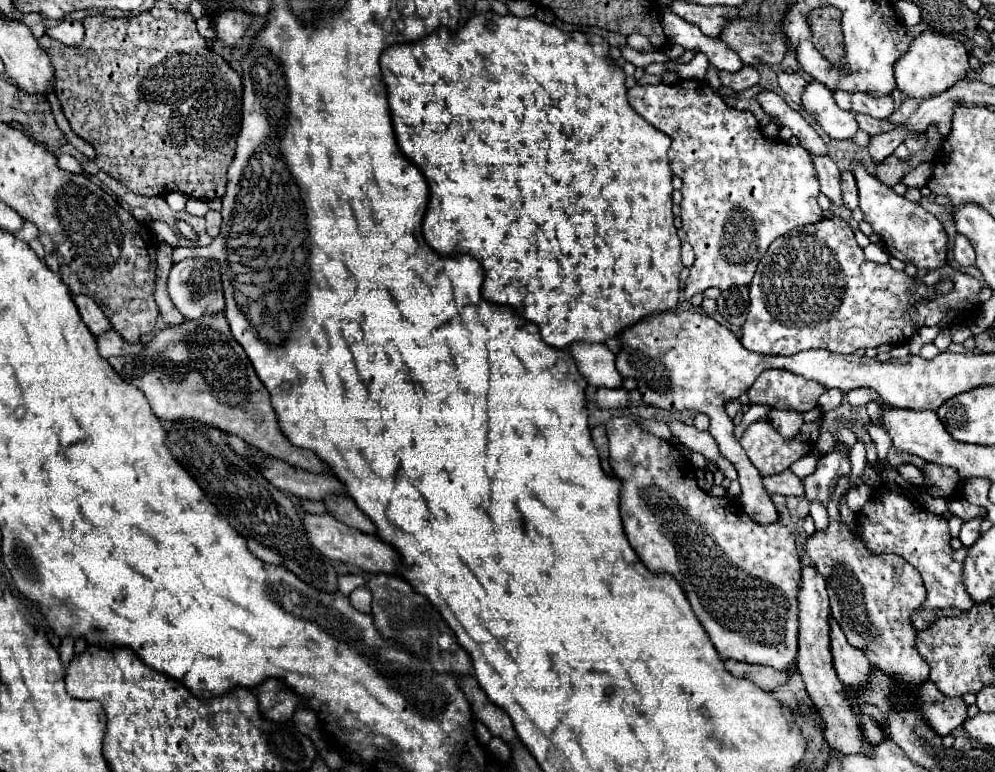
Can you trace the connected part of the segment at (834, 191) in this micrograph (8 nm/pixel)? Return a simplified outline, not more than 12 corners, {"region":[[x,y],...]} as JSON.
{"region":[[829,155],[813,157],[821,193],[843,205],[841,171]]}

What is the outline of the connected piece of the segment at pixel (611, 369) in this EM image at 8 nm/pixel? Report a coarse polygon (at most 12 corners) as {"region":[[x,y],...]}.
{"region":[[571,343],[591,387],[621,387],[615,353],[601,343]]}

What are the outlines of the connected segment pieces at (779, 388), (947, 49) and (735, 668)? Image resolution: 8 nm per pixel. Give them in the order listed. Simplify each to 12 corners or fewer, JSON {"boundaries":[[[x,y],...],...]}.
{"boundaries":[[[779,369],[763,371],[751,403],[799,413],[815,409],[825,387]],[[923,31],[895,61],[897,89],[939,95],[969,67],[965,43]],[[725,659],[725,669],[773,691],[789,677],[763,665]]]}

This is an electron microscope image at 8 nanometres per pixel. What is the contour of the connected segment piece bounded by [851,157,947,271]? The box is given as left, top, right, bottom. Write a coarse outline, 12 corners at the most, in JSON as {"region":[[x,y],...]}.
{"region":[[853,157],[859,207],[887,253],[947,263],[947,233]]}

